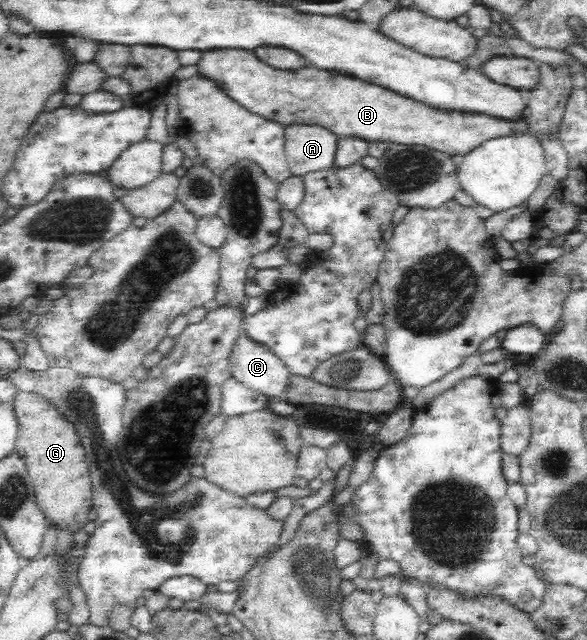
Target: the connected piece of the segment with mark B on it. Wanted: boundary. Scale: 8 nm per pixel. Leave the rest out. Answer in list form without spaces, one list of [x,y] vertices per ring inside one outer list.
[[[220,48],[204,50],[197,61],[199,75],[212,80],[219,88],[239,103],[248,111],[274,120],[284,127],[291,124],[321,125],[327,127],[338,137],[358,136],[367,141],[383,140],[390,143],[416,145],[420,144],[431,149],[446,152],[448,155],[465,155],[477,148],[484,140],[496,136],[520,133],[527,130],[524,120],[517,124],[511,124],[492,116],[472,115],[466,112],[445,111],[431,108],[426,104],[397,95],[396,92],[380,87],[378,84],[355,80],[343,74],[335,74],[336,71],[315,68],[305,65],[296,69],[282,69],[272,67],[255,56],[253,49]]]

